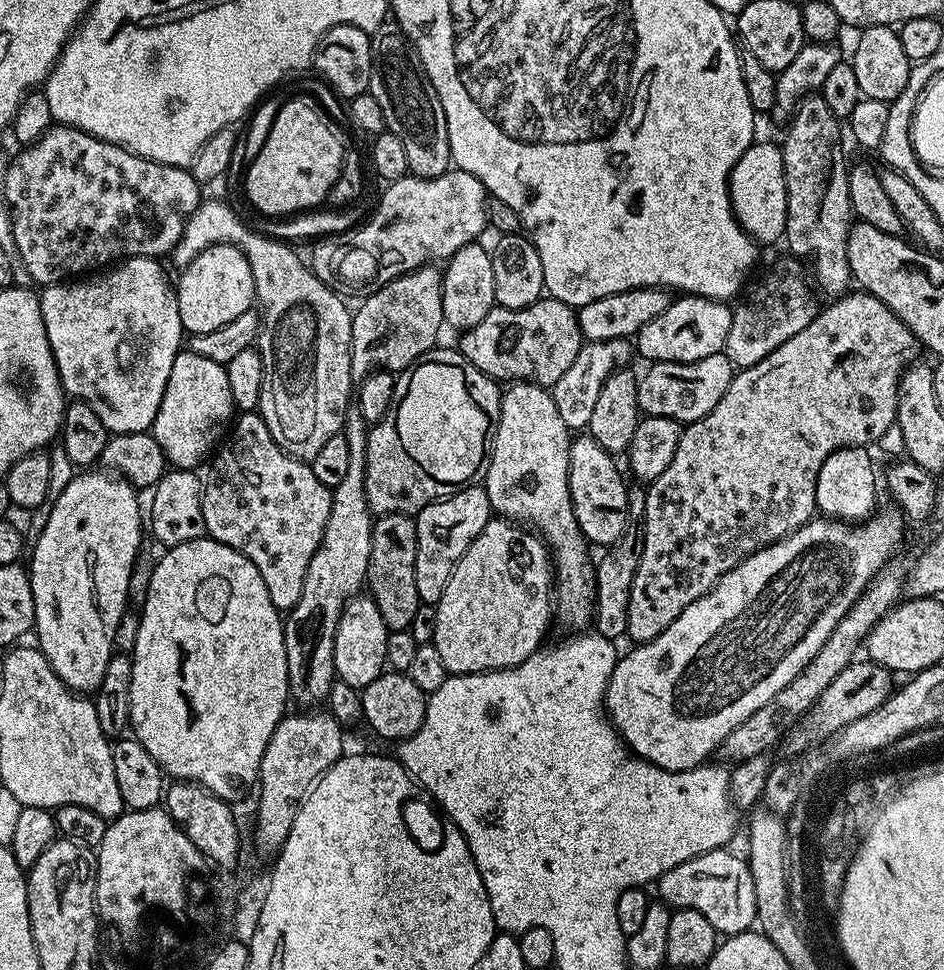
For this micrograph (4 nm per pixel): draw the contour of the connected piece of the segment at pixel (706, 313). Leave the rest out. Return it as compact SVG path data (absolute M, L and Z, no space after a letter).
M684 294L673 299L670 307L658 318L646 322L634 337L634 348L645 356L645 361L698 362L710 358L710 354L724 352L724 343L730 334L733 309L723 300L711 300L705 296Z

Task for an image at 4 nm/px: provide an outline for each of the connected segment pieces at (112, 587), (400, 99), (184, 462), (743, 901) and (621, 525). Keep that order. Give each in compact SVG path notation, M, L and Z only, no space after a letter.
M84 470L76 474L70 484L62 491L54 505L46 528L38 537L36 544L31 545L32 561L26 564L26 571L30 578L30 586L34 594L34 625L35 643L38 645L45 658L50 662L54 674L62 678L64 685L77 694L95 693L103 680L107 664L114 655L114 630L118 630L118 622L122 614L129 607L128 587L132 584L132 567L136 564L136 555L140 552L140 500L137 489L133 488L123 476L109 474L107 471L92 472L96 470Z
M386 22L377 32L371 33L371 37L372 69L368 91L378 106L382 106L385 129L398 133L402 138L411 175L423 176L425 180L442 175L452 164L446 114L430 78L420 67L416 48L394 22Z
M180 351L174 358L174 366L170 366L162 406L158 406L158 414L150 429L158 446L162 446L165 461L176 470L199 469L199 464L204 459L207 461L213 449L221 443L233 420L234 405L227 367L210 362L210 358L202 358L202 354Z
M715 848L698 858L690 858L690 862L682 862L682 866L674 866L674 870L662 874L658 881L659 899L663 903L676 910L689 908L701 912L706 922L725 937L747 932L756 924L754 878L747 859L728 851L732 850Z
M587 434L575 437L570 446L570 498L574 506L574 518L589 545L607 546L622 538L628 521L628 489L624 476L616 465L617 457L606 451Z

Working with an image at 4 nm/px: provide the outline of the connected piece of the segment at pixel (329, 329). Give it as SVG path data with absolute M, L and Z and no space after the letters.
M205 199L194 210L194 214L186 222L186 226L182 230L182 238L178 238L178 242L174 246L174 250L170 253L170 260L177 264L177 269L184 269L190 262L194 262L194 258L198 254L202 254L202 250L209 248L211 244L237 244L242 250L242 254L246 254L246 258L250 262L250 270L254 274L254 290L256 291L255 303L262 309L260 318L260 331L258 333L258 351L262 358L262 366L264 367L264 381L262 382L262 394L260 395L260 407L258 409L260 417L266 422L266 426L270 430L270 434L274 438L274 442L278 442L278 446L283 452L288 452L298 460L311 462L314 454L318 454L318 450L322 450L322 446L329 438L341 435L344 427L344 421L348 419L350 411L350 401L354 396L354 377L352 374L352 312L347 308L345 301L340 293L332 291L327 284L323 284L317 276L312 273L311 267L295 252L291 243L282 240L273 240L270 236L264 236L261 232L248 228L242 221L236 217L236 212L228 204L223 204L220 200Z

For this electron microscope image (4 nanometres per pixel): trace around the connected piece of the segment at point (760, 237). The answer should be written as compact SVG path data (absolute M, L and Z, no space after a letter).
M754 142L738 158L728 179L728 193L732 199L732 212L745 232L757 245L772 244L783 237L788 217L788 195L784 177L784 154L779 143Z

